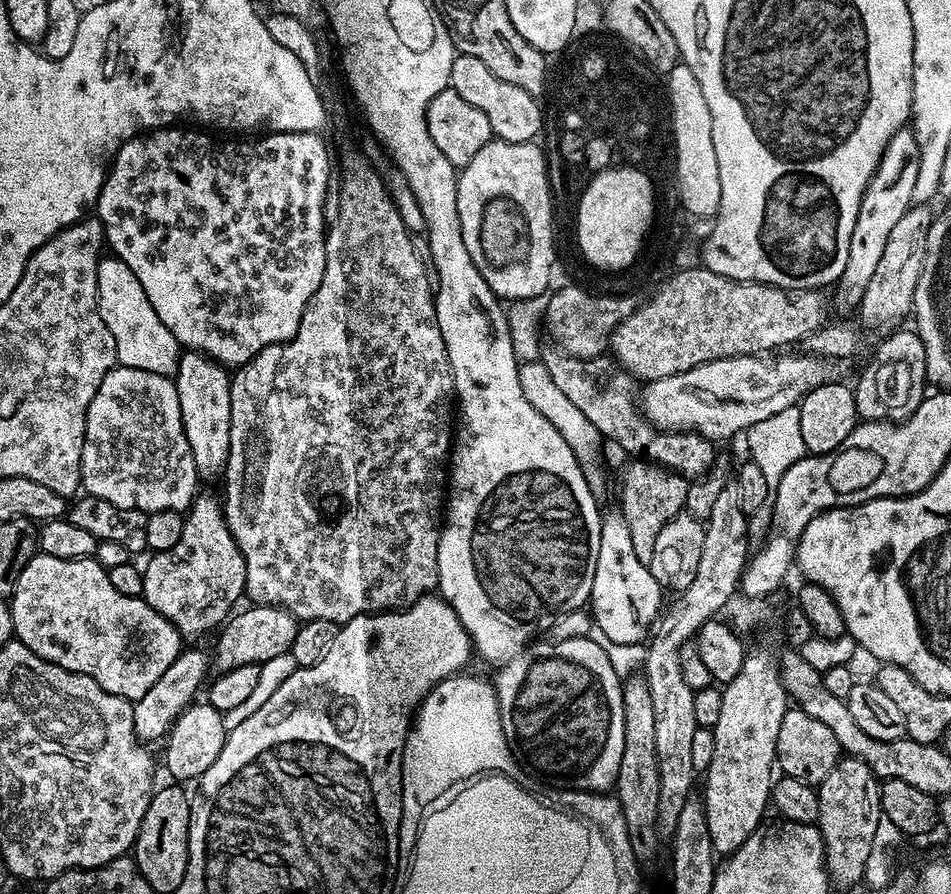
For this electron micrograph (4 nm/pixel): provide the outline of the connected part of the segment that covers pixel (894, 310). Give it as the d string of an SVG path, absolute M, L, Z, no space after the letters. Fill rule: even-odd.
M915 203L906 210L906 214L902 214L902 218L898 218L894 231L890 233L890 238L886 242L886 250L882 250L882 258L866 286L866 294L858 309L861 320L859 323L865 329L867 329L866 327L891 329L893 326L899 325L896 323L904 315L912 312L914 290L918 286L918 278L926 254L928 231L934 219L934 212L931 212L930 209L928 204Z

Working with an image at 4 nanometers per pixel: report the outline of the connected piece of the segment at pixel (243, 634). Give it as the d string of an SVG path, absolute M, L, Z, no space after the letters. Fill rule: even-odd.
M257 604L248 606L245 612L239 612L219 629L216 656L214 652L217 673L229 672L238 666L262 665L270 658L278 658L278 654L291 652L298 621L285 608L278 608L274 604Z

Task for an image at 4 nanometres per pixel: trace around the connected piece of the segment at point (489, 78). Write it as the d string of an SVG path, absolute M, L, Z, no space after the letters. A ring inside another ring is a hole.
M465 52L454 58L454 66L450 66L449 85L461 98L466 98L470 106L482 110L492 127L493 137L506 142L532 142L537 139L540 127L544 124L544 116L540 113L540 100L531 96L522 86L513 86L511 82L502 82L490 66L485 66L478 58Z

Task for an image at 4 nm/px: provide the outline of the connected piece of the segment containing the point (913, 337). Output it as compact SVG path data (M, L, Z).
M892 330L885 335L889 336L877 346L872 361L865 366L864 373L860 376L860 381L854 384L856 414L861 421L903 422L909 420L926 395L928 384L926 346L919 332L896 331L900 330Z

